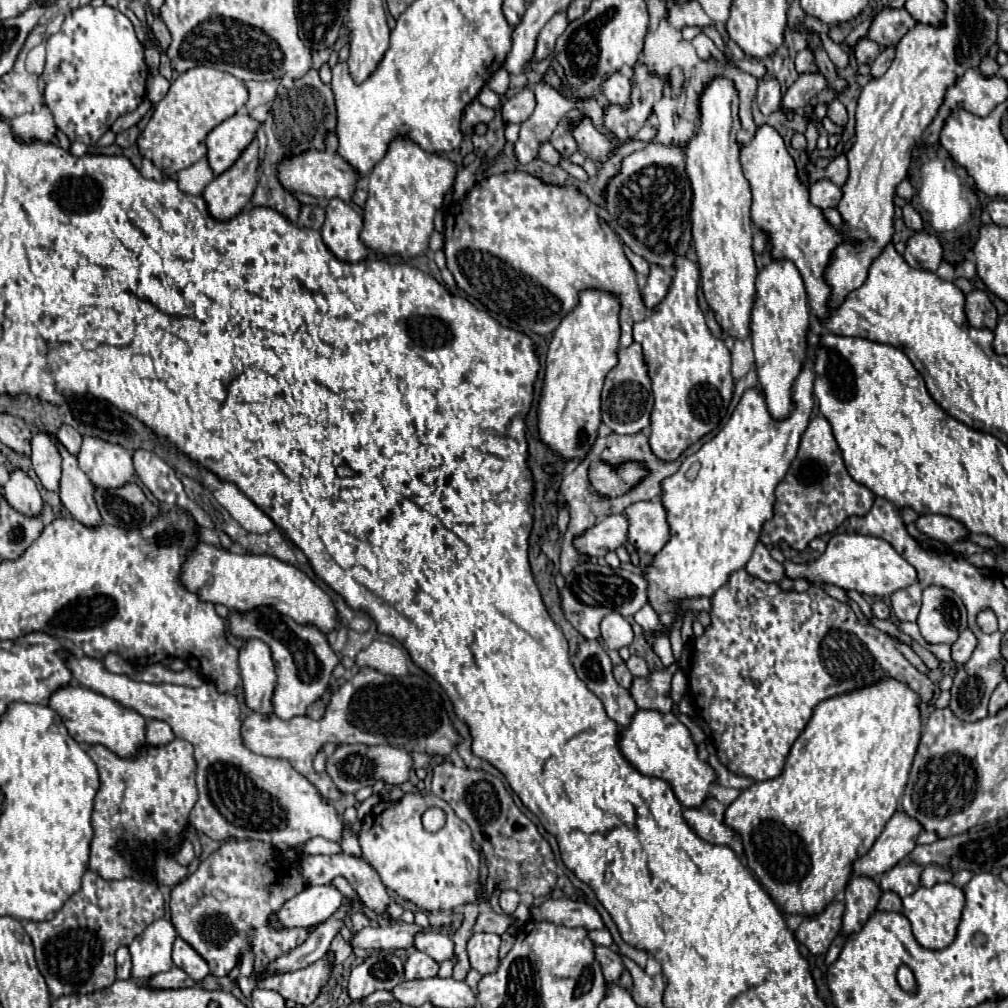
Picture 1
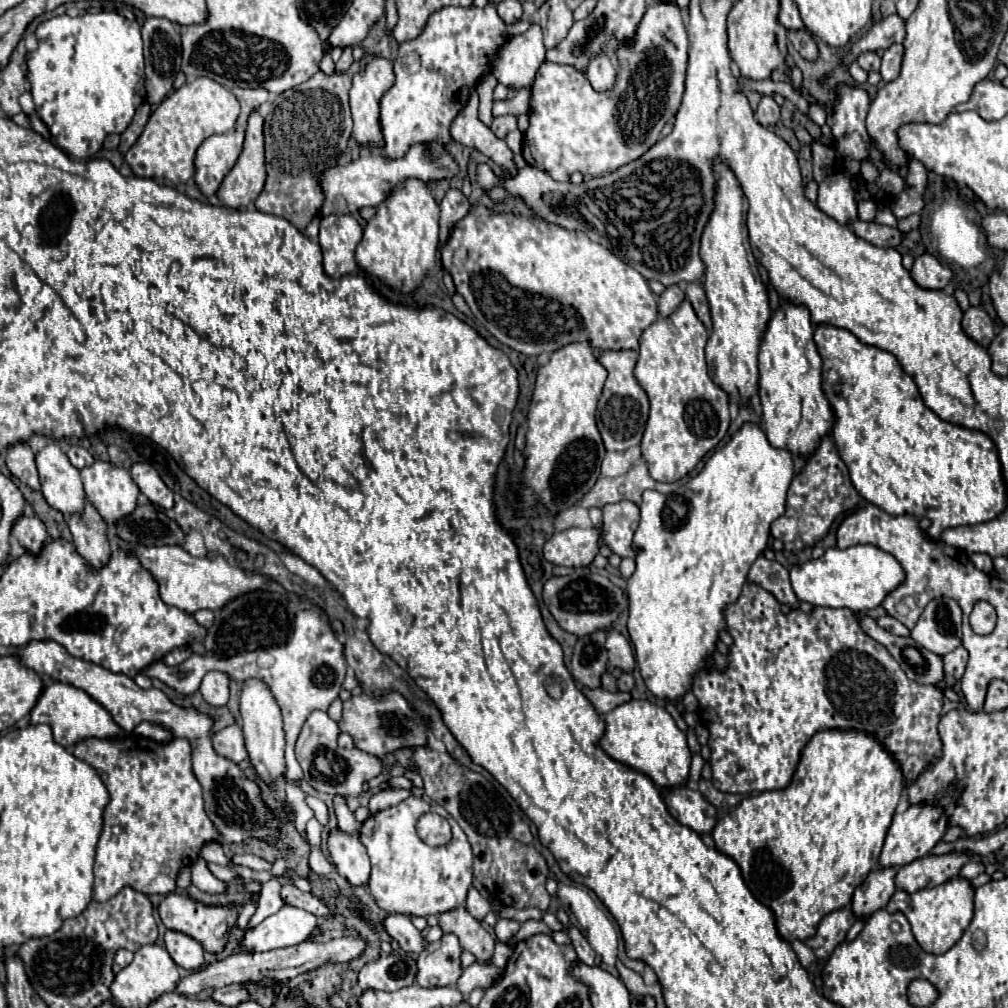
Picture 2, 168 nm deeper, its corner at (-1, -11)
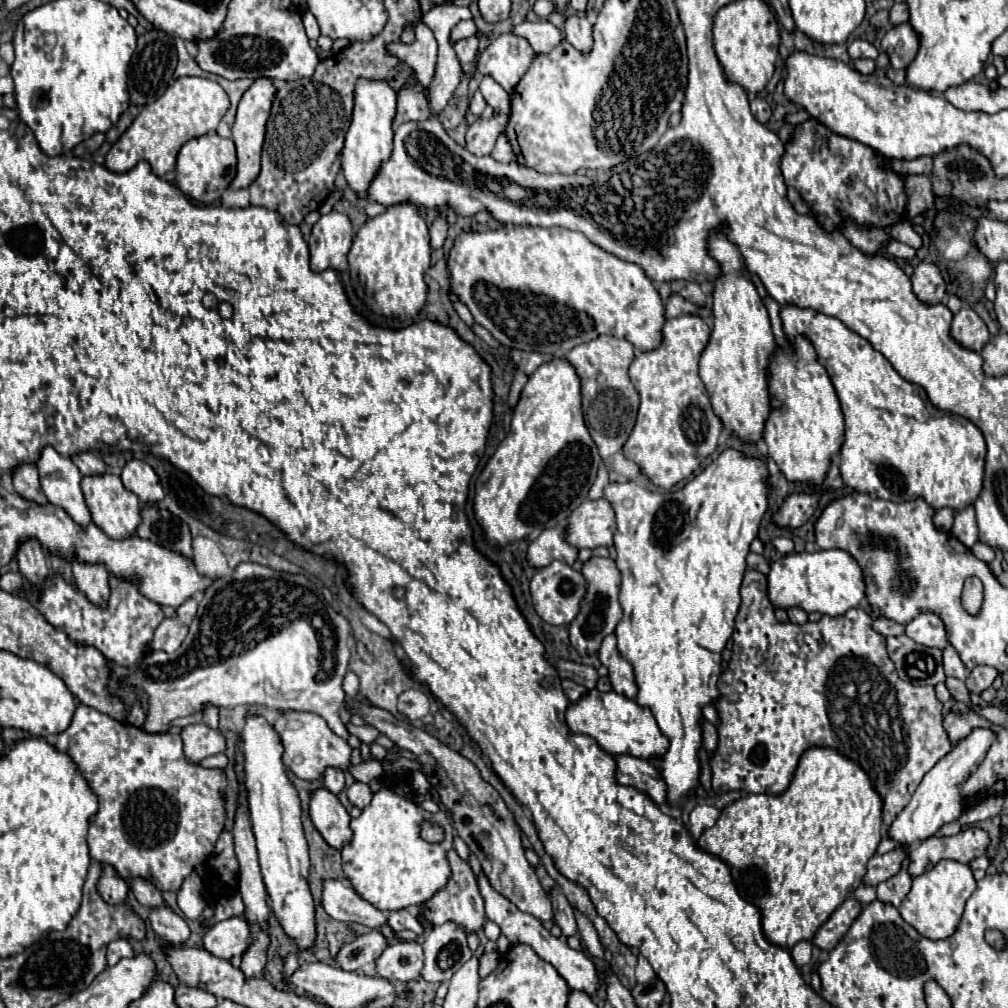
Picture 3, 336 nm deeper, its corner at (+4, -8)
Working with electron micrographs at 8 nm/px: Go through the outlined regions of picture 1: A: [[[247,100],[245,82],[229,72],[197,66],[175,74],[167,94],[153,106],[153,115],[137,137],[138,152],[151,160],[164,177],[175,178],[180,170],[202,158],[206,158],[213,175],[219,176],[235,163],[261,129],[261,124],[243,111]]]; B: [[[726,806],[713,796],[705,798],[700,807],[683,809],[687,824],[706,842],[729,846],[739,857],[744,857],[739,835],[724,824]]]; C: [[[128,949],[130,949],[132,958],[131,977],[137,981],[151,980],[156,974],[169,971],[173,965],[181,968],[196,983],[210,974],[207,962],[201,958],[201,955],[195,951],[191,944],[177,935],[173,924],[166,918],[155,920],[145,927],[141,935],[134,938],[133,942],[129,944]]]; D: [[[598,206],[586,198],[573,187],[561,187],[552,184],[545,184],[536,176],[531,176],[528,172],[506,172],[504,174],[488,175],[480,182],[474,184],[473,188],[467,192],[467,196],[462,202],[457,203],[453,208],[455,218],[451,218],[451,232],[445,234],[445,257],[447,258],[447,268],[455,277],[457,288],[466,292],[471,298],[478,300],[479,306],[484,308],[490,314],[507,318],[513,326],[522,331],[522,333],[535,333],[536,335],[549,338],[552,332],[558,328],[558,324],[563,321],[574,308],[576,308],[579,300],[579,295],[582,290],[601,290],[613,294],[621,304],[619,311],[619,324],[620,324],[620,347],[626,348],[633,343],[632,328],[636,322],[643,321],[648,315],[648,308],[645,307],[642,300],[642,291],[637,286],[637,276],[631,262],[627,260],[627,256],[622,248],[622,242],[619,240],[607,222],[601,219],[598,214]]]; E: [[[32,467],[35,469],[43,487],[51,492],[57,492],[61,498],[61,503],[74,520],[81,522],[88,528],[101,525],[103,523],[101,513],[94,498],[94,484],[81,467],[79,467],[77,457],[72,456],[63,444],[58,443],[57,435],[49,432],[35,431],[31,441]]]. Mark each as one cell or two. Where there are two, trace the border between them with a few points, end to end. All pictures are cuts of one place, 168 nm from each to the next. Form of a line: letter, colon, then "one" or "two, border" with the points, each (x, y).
A: two, border (242, 111), (238, 111), (221, 121), (204, 138), (206, 157)
B: one
C: two, border (178, 935), (171, 946), (171, 958), (174, 964)
D: one
E: two, border (58, 443), (57, 450), (61, 459), (59, 492)

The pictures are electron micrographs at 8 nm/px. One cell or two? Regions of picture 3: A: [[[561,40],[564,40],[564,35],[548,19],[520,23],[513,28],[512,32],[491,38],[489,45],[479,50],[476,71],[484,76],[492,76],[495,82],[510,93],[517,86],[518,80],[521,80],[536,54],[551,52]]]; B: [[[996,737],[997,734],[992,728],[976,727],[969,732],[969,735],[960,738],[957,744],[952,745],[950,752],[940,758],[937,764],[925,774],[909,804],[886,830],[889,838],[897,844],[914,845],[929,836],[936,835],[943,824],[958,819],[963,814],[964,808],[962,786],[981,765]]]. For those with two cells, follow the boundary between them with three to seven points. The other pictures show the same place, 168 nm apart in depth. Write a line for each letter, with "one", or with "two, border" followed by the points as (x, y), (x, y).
A: two, border (511, 32), (521, 35), (536, 53)
B: one

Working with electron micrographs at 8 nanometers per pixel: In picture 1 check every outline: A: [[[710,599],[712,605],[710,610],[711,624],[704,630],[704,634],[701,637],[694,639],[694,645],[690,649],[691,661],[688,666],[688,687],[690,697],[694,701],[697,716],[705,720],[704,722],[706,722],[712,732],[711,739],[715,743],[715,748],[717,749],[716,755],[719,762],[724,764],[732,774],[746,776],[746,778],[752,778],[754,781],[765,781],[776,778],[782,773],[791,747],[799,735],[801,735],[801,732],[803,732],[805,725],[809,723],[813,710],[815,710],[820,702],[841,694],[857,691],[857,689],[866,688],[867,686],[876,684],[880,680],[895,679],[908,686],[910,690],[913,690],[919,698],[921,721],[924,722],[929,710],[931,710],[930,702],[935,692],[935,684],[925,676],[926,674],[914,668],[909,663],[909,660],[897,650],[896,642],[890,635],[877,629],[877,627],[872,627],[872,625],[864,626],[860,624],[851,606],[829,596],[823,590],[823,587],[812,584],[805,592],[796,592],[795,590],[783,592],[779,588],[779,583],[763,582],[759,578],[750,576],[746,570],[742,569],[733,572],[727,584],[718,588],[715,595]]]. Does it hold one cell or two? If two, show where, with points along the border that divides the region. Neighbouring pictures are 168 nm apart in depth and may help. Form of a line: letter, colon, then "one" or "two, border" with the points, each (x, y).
A: one

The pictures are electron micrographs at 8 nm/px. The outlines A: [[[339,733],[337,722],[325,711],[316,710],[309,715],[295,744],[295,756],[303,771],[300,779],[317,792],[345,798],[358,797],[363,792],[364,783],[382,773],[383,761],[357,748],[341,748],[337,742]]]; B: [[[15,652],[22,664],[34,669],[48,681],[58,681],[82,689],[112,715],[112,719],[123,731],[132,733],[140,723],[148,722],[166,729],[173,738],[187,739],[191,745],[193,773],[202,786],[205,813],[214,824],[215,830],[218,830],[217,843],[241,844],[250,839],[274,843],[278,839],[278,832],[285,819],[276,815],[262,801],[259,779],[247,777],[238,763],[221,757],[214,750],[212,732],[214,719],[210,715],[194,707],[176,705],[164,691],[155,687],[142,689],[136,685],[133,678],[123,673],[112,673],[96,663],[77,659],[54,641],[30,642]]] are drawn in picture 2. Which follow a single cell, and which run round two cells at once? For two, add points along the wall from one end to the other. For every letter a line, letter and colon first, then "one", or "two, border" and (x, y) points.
A: one
B: one

